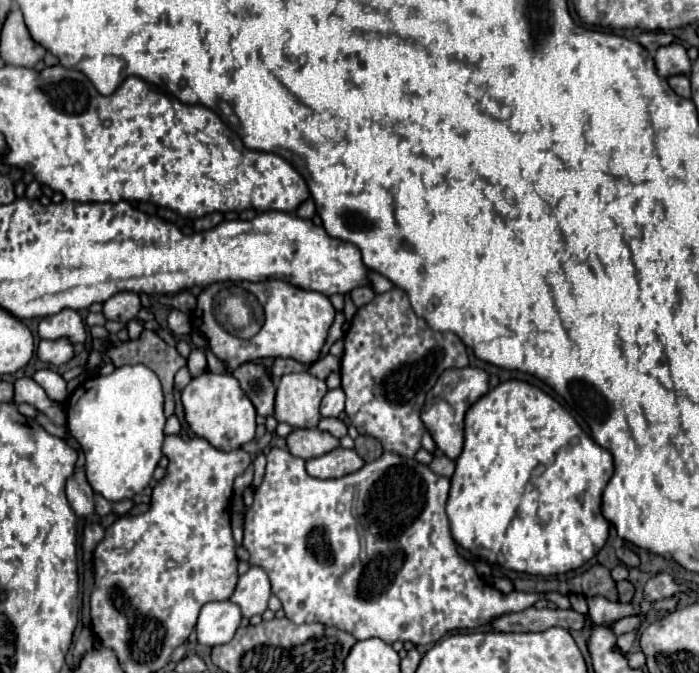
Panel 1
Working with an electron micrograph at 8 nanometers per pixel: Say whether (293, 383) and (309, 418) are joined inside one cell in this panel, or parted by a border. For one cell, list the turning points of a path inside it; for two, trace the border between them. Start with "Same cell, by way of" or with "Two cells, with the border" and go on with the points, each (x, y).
Same cell, by way of (293, 395), (307, 407)

